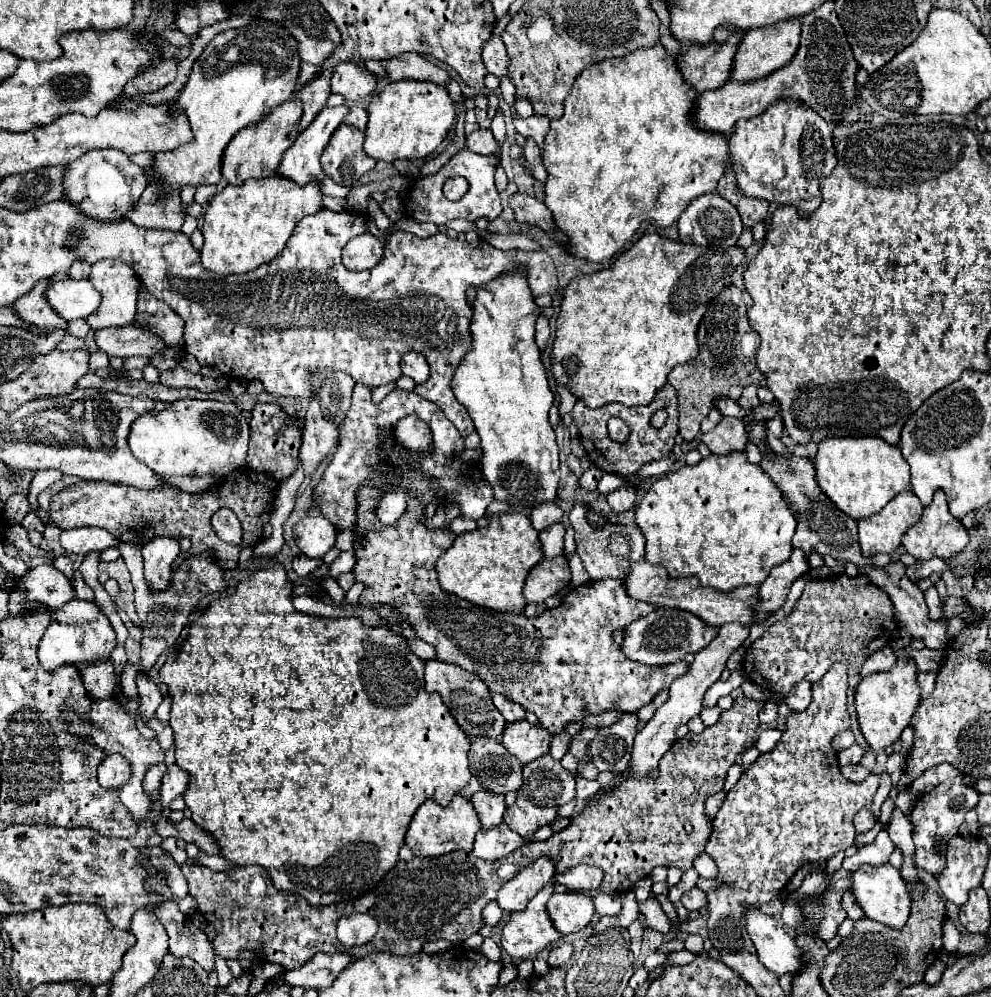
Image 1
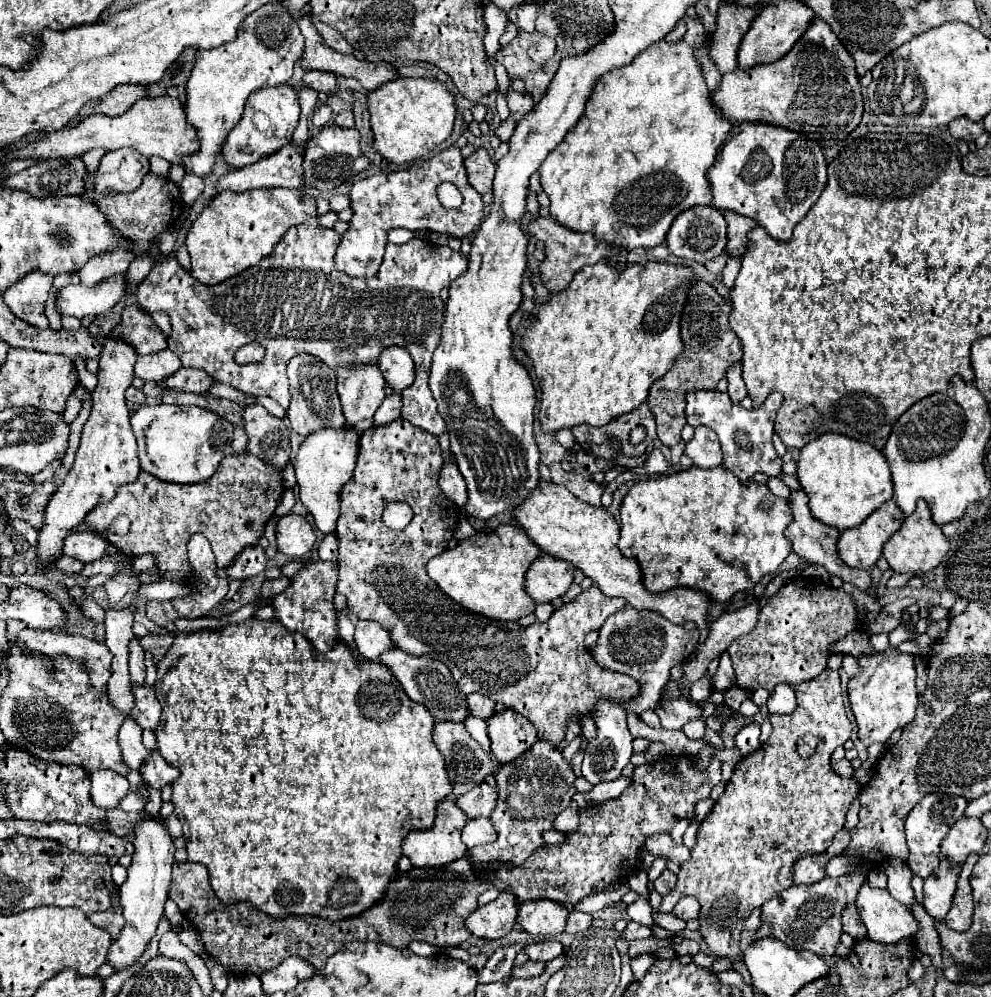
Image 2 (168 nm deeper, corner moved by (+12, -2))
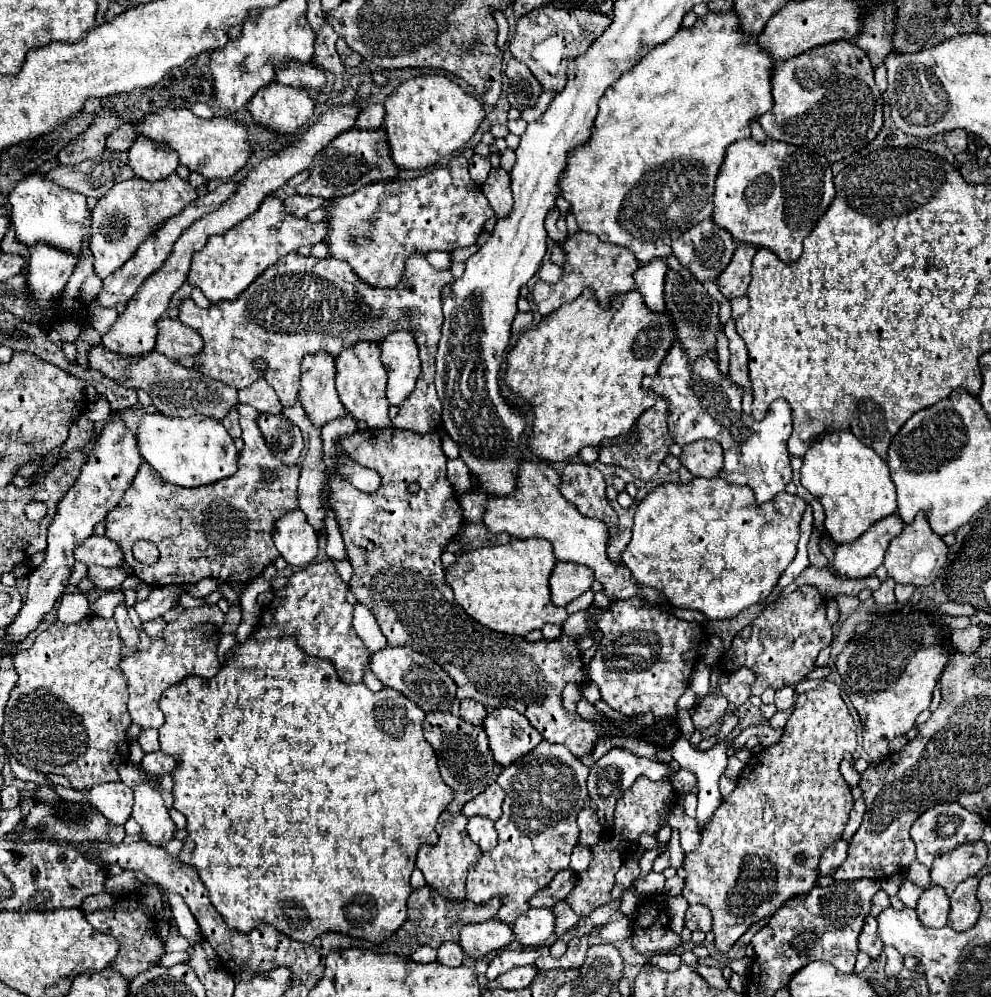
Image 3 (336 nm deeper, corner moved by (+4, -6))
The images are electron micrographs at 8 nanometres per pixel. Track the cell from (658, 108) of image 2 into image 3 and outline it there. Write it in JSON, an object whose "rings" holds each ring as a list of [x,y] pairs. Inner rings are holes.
{"rings":[[[730,9],[728,13],[718,13],[718,11],[708,11],[706,17],[698,17],[698,21],[692,27],[682,27],[670,41],[654,47],[646,57],[642,57],[642,61],[638,61],[638,65],[634,69],[630,69],[628,73],[624,73],[614,85],[610,85],[606,89],[606,93],[600,99],[600,111],[594,123],[594,131],[592,137],[588,141],[588,145],[576,147],[574,153],[570,153],[568,159],[568,167],[566,167],[566,175],[562,177],[560,185],[562,185],[562,197],[570,201],[572,205],[572,213],[576,217],[576,223],[582,231],[594,233],[600,241],[606,243],[614,243],[614,245],[622,245],[628,247],[638,263],[648,263],[652,259],[658,257],[668,257],[672,253],[670,243],[674,239],[678,239],[686,229],[690,229],[692,225],[710,219],[712,217],[712,195],[714,195],[714,179],[718,175],[718,169],[726,157],[726,149],[728,145],[732,145],[738,139],[746,139],[750,137],[750,123],[758,121],[760,115],[764,115],[766,111],[772,109],[774,101],[772,101],[772,85],[770,85],[770,73],[772,73],[772,65],[774,59],[760,47],[758,37],[748,39],[740,27],[738,15],[734,9]]]}

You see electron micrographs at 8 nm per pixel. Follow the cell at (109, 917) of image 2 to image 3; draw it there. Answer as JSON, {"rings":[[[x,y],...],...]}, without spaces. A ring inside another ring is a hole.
{"rings":[[[130,893],[130,895],[122,895],[112,907],[108,909],[98,909],[98,911],[92,911],[86,915],[86,921],[102,931],[102,933],[108,933],[108,935],[114,935],[120,943],[120,953],[116,955],[116,959],[112,961],[112,969],[116,969],[118,973],[122,973],[124,977],[128,977],[130,981],[156,967],[158,961],[162,959],[164,955],[164,945],[156,933],[156,921],[150,921],[150,917],[146,917],[146,913],[142,913],[142,903],[138,901],[138,893]]]}

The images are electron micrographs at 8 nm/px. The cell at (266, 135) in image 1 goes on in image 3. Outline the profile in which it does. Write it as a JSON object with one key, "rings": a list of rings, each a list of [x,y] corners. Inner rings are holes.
{"rings":[[[272,81],[252,97],[248,111],[258,125],[284,135],[296,135],[310,121],[314,101],[304,89]]]}

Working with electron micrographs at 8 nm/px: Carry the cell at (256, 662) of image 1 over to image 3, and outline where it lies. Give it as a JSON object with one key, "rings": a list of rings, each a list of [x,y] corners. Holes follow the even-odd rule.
{"rings":[[[250,637],[244,645],[236,647],[234,659],[228,659],[216,677],[204,679],[190,675],[182,679],[162,693],[158,707],[166,717],[160,727],[162,751],[176,759],[176,769],[172,773],[174,809],[186,817],[188,831],[178,859],[198,871],[202,883],[206,885],[210,903],[230,929],[250,933],[256,925],[268,923],[300,943],[310,943],[326,931],[336,931],[380,945],[406,921],[406,901],[412,893],[410,875],[414,871],[418,847],[436,845],[438,833],[434,831],[434,825],[454,797],[452,789],[440,777],[434,749],[424,739],[422,719],[426,713],[418,709],[414,701],[402,697],[396,689],[384,687],[382,691],[372,693],[364,683],[342,683],[330,661],[308,657],[302,649],[298,649],[294,637],[266,641]]]}

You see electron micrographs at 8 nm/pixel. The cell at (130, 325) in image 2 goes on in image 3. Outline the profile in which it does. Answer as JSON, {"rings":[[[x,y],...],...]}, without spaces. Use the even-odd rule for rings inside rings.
{"rings":[[[162,317],[158,321],[158,337],[154,349],[170,359],[192,357],[202,351],[202,337],[198,337],[196,329],[182,325],[180,319]]]}

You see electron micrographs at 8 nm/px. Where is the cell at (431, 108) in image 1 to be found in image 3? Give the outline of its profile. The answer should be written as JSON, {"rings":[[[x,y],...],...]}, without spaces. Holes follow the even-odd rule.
{"rings":[[[420,75],[408,79],[386,99],[384,129],[388,133],[392,159],[400,169],[428,169],[446,155],[462,149],[478,131],[486,111],[484,105],[442,75]]]}

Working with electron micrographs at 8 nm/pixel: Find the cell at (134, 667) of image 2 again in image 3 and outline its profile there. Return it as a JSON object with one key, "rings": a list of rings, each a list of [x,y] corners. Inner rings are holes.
{"rings":[[[120,603],[114,609],[114,619],[116,619],[116,625],[118,625],[118,631],[120,631],[120,637],[122,637],[124,645],[128,649],[138,649],[138,629],[132,625],[132,621],[128,617],[126,603]]]}

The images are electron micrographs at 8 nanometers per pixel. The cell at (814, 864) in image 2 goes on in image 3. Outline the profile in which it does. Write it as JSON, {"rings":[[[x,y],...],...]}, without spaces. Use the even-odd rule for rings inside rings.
{"rings":[[[842,839],[836,841],[832,847],[828,847],[820,859],[820,867],[818,867],[820,875],[830,875],[832,871],[836,871],[846,859],[846,853],[848,853],[848,843]]]}

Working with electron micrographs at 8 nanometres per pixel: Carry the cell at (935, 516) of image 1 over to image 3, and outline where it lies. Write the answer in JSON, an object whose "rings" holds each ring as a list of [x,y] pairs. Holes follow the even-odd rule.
{"rings":[[[918,513],[914,517],[914,521],[910,525],[906,525],[902,529],[902,533],[890,541],[890,547],[888,547],[886,559],[884,559],[884,567],[896,583],[914,585],[914,587],[922,585],[924,587],[924,585],[930,585],[936,579],[936,573],[944,565],[946,557],[948,557],[948,547],[944,545],[942,537],[938,537],[930,529],[924,513]]]}

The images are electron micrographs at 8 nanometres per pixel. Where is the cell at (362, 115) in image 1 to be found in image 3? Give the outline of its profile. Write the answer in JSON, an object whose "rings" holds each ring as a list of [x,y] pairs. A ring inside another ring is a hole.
{"rings":[[[372,103],[372,105],[364,107],[362,113],[358,115],[356,127],[358,127],[358,129],[380,129],[382,123],[384,123],[384,115],[386,115],[384,105]]]}

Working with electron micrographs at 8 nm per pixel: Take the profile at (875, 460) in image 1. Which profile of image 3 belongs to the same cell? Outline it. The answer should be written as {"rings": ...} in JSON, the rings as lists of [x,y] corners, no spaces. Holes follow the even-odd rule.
{"rings":[[[834,431],[806,451],[800,483],[822,503],[826,533],[838,545],[856,541],[870,525],[896,511],[896,487],[886,461],[874,449],[862,445],[850,431]]]}

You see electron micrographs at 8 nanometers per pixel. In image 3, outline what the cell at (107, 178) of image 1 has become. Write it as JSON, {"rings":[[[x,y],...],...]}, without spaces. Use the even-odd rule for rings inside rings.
{"rings":[[[136,137],[130,147],[130,167],[140,179],[158,181],[172,175],[178,165],[180,161],[170,153],[170,149],[158,149],[158,145],[154,145],[154,141],[146,141],[146,137]]]}

